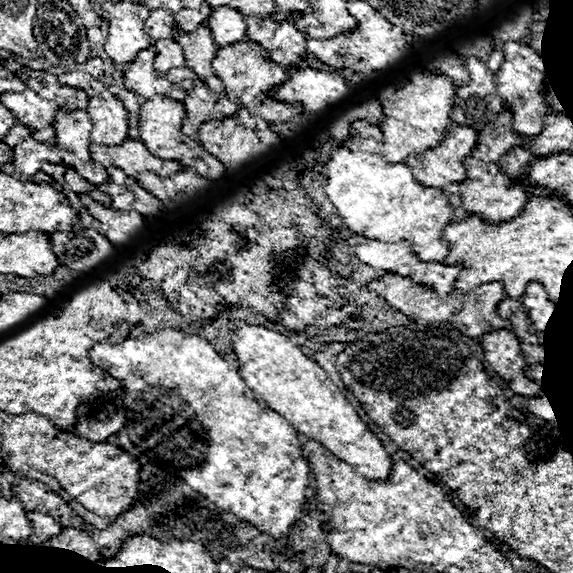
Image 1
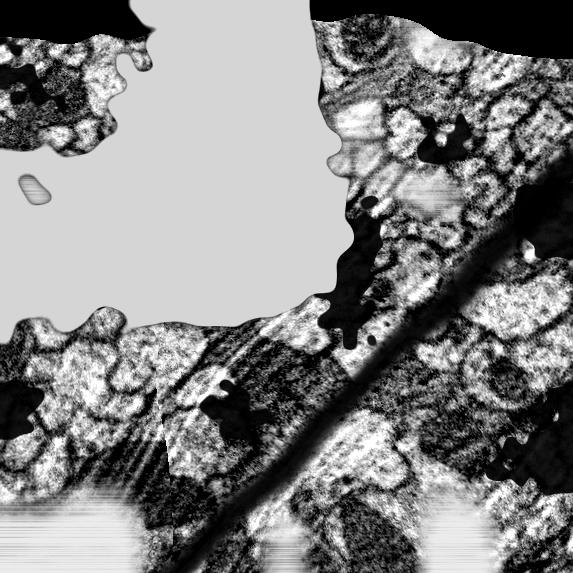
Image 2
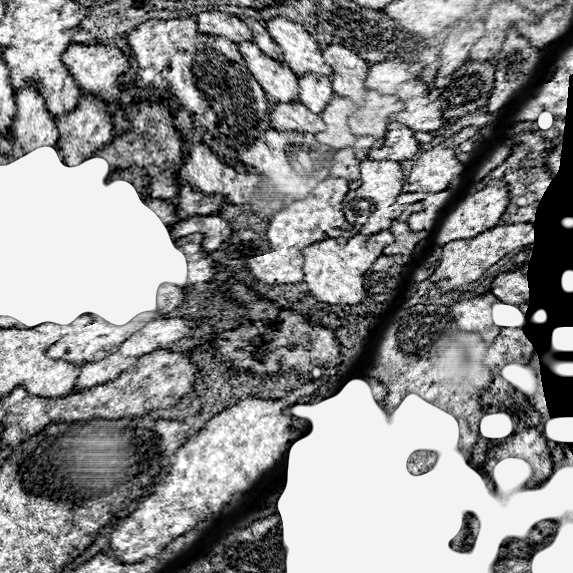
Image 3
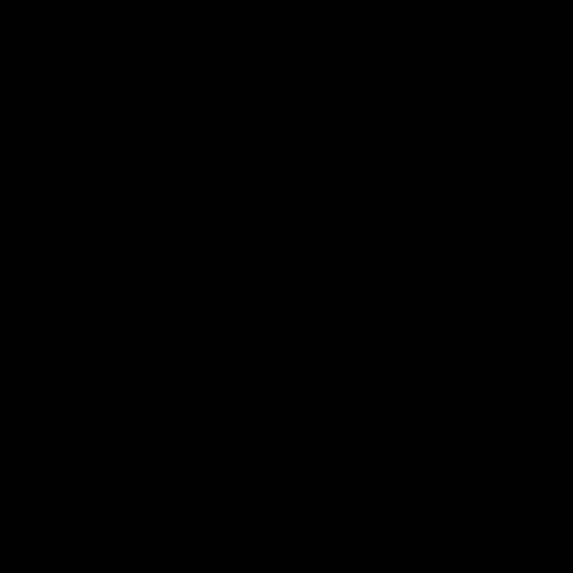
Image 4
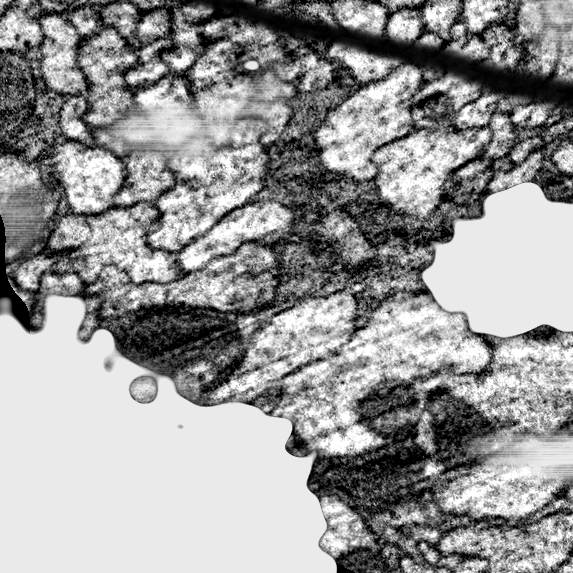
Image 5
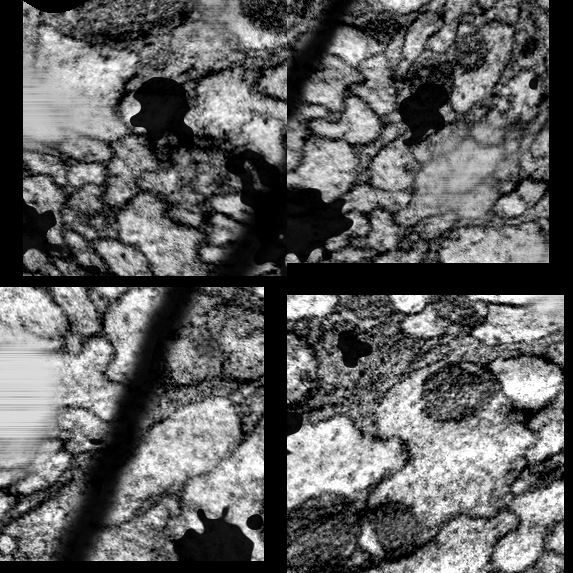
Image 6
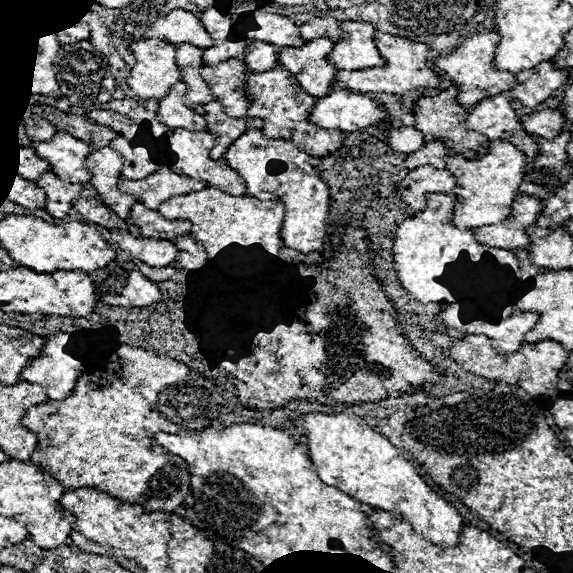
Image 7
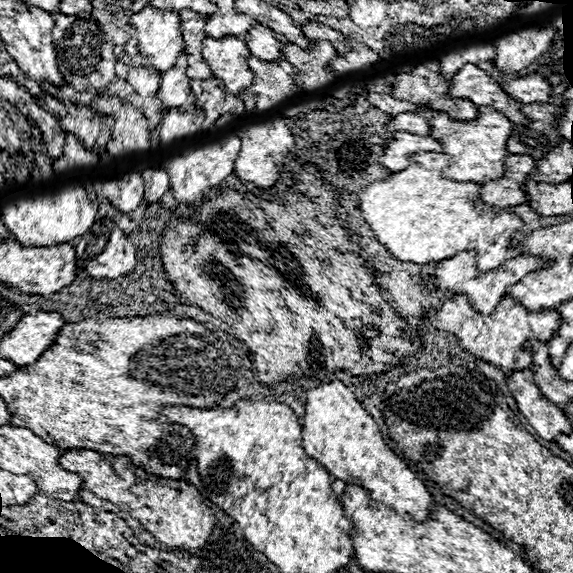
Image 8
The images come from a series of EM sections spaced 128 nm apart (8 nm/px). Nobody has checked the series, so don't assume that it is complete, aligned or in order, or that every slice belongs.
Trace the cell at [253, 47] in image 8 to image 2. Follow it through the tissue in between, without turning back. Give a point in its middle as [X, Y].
[367, 157]

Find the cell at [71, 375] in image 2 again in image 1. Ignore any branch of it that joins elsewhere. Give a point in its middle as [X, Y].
[546, 246]

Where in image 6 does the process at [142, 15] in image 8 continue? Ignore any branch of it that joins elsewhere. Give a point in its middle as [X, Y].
[377, 93]

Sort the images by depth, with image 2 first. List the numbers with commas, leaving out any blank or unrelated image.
2, 5, 3, 6, 1, 7, 8

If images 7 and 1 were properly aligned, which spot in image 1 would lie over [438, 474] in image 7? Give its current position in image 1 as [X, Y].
[383, 415]

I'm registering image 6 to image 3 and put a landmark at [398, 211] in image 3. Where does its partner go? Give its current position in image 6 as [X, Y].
[391, 199]

